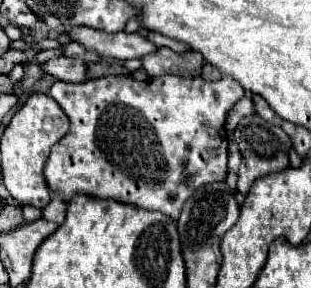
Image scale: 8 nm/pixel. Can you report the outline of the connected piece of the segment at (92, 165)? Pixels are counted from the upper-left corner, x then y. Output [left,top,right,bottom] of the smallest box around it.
[45,76,245,220]

